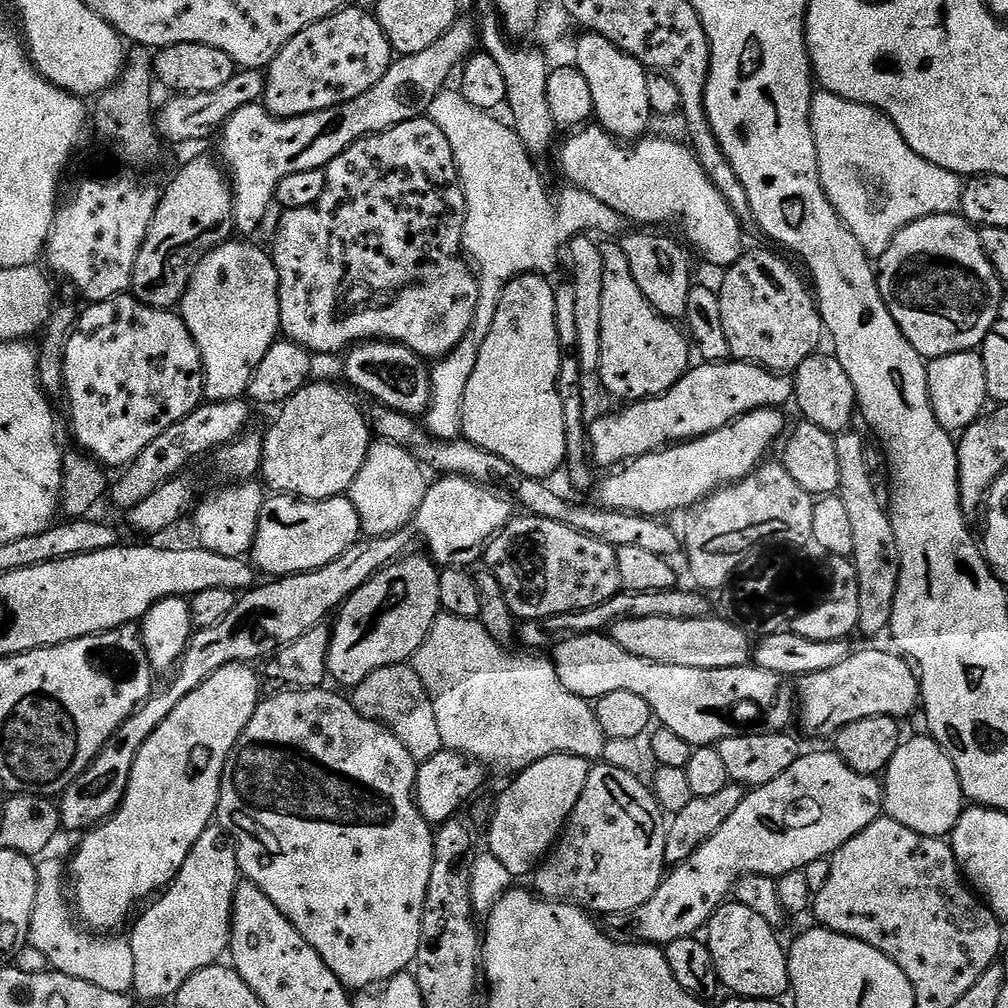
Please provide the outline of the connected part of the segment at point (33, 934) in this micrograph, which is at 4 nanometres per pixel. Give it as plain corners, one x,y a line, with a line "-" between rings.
41,859
36,866
38,894
34,898
34,914
30,914
30,948
48,959
49,969
70,978
82,978
82,982
102,986
102,990
110,990
114,994
131,993
134,982
134,950
131,943
127,939
119,940
116,934
93,934
81,927
70,907
65,865
63,868
58,861
48,859

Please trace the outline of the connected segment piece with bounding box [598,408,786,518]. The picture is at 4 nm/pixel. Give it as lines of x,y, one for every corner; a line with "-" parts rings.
759,408
738,417
722,430
714,430
696,440
677,442
659,452
639,456
613,471
609,480
599,481
599,507
636,512
640,516
653,518
667,517
667,512
683,513
691,509
693,504
705,500
717,488
745,480
765,463
767,456
764,455
771,450
772,443
785,435
782,413
774,408

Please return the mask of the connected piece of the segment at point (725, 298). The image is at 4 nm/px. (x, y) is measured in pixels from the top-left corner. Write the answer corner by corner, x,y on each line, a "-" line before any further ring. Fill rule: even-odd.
748,250
738,258
738,262
727,268
723,276
724,281
718,284
722,302
722,327
726,330
726,342
730,342
735,359
760,364
771,372
792,374
798,366
802,366
802,362
806,362
806,358
817,355
819,348
816,347
820,339
825,339
826,333
819,307
803,275
800,277
786,261
772,252

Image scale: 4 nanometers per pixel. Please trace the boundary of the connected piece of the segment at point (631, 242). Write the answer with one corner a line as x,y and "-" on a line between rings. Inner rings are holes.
632,230
629,236
621,235
618,243
626,254
626,262
630,262
630,274
634,274
634,282
638,282
638,290
668,320
683,321
686,314
687,295
694,283
692,264
684,253
685,245
679,239
671,240
663,236
660,230

